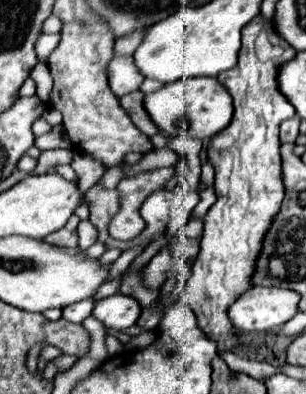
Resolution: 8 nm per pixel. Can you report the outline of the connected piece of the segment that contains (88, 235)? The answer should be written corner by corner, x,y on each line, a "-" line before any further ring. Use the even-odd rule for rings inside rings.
89,220
81,222
77,228
78,233
78,247
81,250
87,250
91,244
97,242
98,232
93,228
93,224

